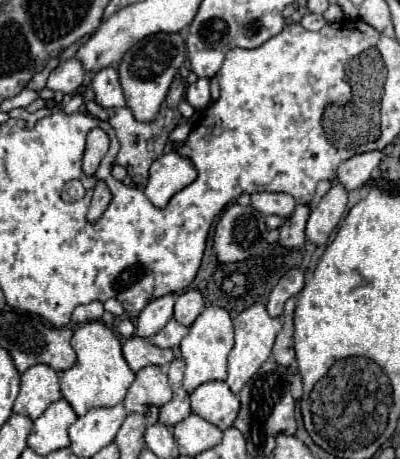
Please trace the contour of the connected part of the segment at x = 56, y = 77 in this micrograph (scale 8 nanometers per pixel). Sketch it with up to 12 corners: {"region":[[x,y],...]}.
{"region":[[60,62],[46,88],[74,92],[84,80],[82,64]]}

